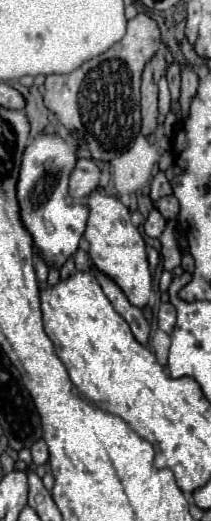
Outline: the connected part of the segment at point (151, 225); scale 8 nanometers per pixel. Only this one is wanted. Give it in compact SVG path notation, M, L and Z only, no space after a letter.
M153 209L151 213L149 213L149 217L147 217L147 221L145 221L145 233L149 235L149 237L161 237L161 233L163 233L163 229L165 229L165 217L157 211L157 209Z

